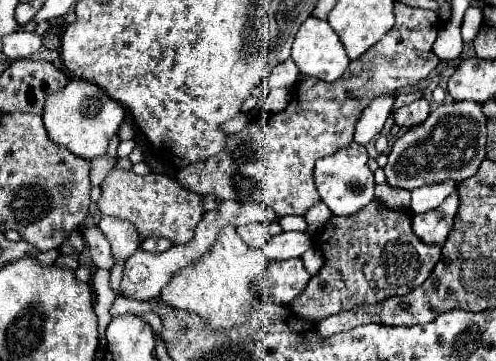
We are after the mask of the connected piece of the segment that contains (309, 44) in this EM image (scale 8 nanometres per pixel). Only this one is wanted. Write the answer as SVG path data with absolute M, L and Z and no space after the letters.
M309 16L301 24L301 28L295 36L295 42L293 42L291 58L297 64L297 68L301 70L301 74L311 76L311 78L319 78L319 80L325 80L325 82L333 82L333 80L341 78L341 74L345 72L345 68L349 64L349 56L347 56L347 52L341 44L339 36L333 32L333 28L329 26L327 20L321 20L321 18L315 18L315 16Z

